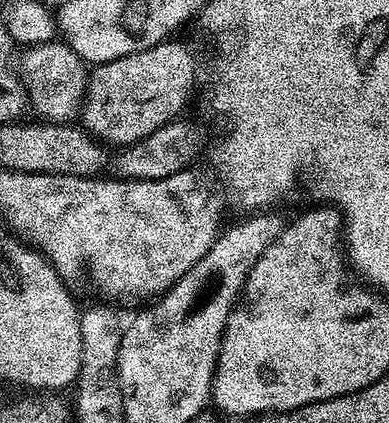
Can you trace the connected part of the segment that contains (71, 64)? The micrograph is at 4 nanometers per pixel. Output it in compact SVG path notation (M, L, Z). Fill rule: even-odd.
M54 39L26 48L23 53L23 80L29 93L29 103L42 113L49 123L69 123L81 112L89 87L90 70L81 56L67 44Z

